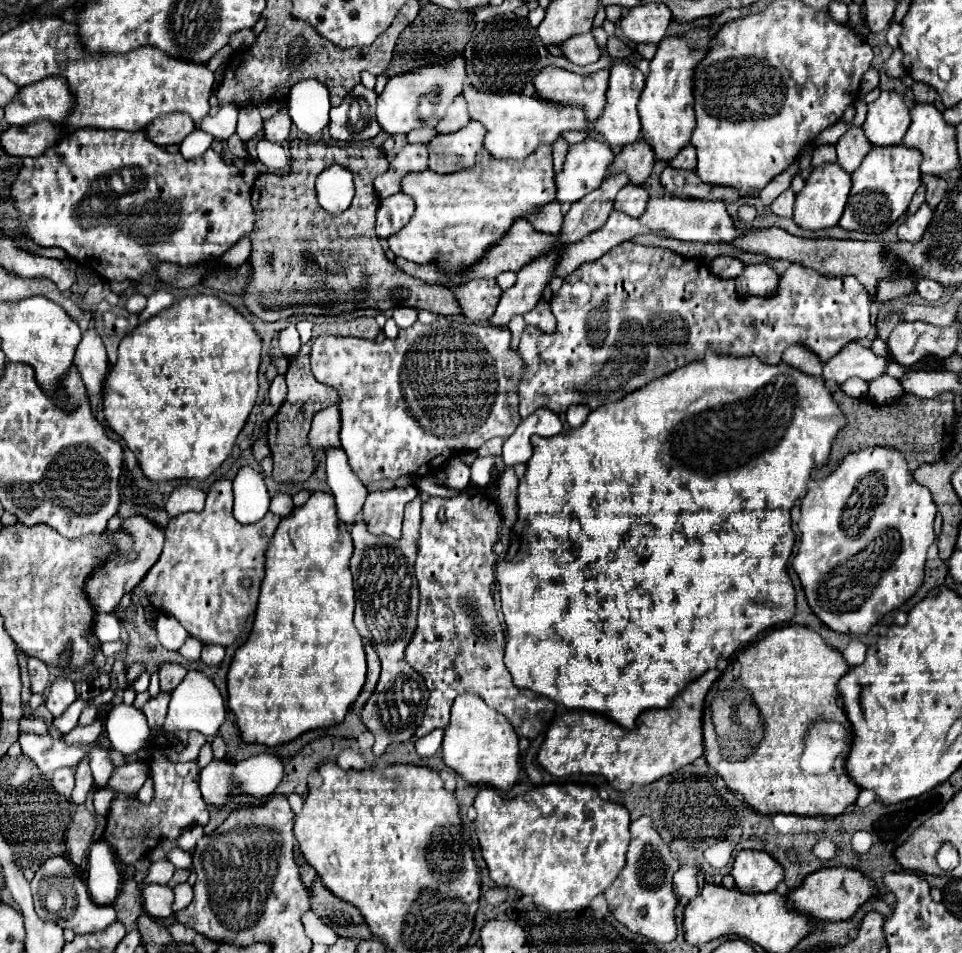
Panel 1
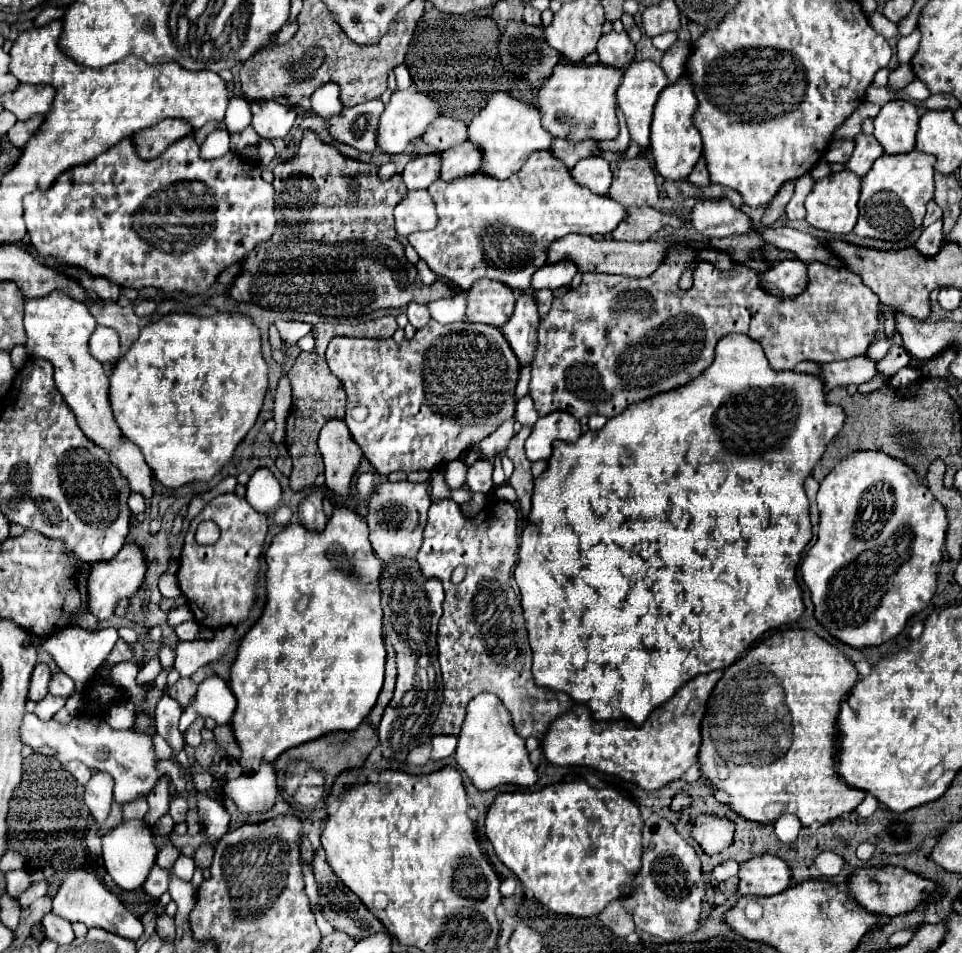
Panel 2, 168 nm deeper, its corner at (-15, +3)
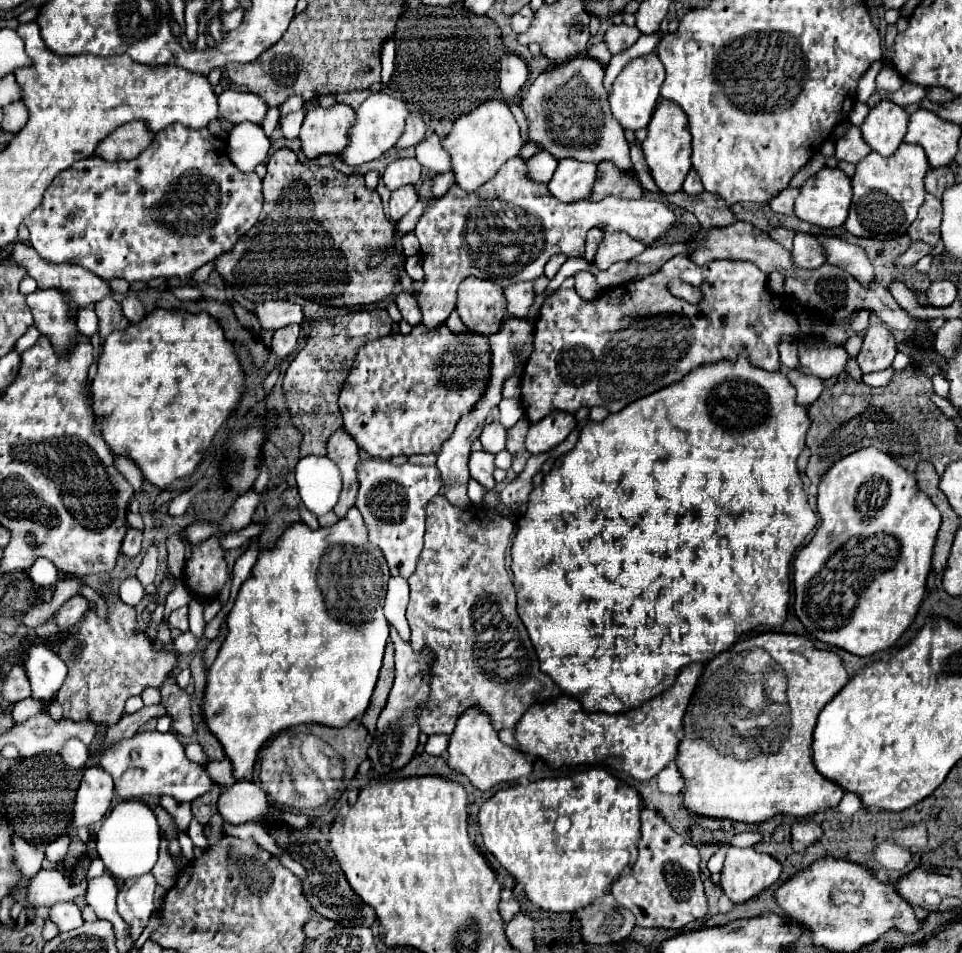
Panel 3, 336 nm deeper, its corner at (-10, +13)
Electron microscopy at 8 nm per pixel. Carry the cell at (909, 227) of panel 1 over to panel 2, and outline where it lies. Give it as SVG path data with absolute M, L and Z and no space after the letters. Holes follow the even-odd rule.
M936 221L930 227L926 227L914 247L920 251L920 255L934 257L942 247L942 221Z

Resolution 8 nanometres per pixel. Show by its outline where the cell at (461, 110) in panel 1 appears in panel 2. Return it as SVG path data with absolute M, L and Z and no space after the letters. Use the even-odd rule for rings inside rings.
M442 115L442 117L434 119L434 123L430 123L430 127L426 129L426 133L420 139L426 145L430 145L434 151L444 153L466 141L466 129L468 127L464 121Z

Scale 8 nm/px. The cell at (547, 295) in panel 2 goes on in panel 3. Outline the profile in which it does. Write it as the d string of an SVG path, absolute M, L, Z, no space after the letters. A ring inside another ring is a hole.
M527 281L527 283L509 285L505 289L505 297L507 297L507 311L509 311L509 315L513 315L513 317L527 317L529 309L535 303L533 283Z

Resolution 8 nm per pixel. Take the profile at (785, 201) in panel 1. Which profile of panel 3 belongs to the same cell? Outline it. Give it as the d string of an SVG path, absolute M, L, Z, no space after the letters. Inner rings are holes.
M787 187L787 189L783 189L783 193L779 193L779 195L769 203L769 207L771 207L775 213L791 215L793 209L795 209L795 199L797 199L797 195L799 195L799 189Z

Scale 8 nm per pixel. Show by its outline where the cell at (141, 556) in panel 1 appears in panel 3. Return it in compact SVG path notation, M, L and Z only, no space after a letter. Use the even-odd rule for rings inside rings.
M75 595L69 601L65 601L65 605L55 613L55 621L61 629L65 629L81 621L87 611L89 611L89 601L83 595Z

